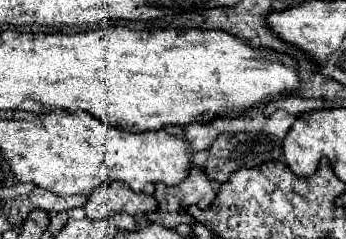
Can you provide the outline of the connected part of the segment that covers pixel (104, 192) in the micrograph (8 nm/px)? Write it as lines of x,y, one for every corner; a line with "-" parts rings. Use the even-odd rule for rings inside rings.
109,182
99,186
89,194
89,200
85,204
87,218
91,220
107,220
119,212
127,212
131,216
145,216
149,212
155,212
157,208
159,206
153,196
137,194
121,182

